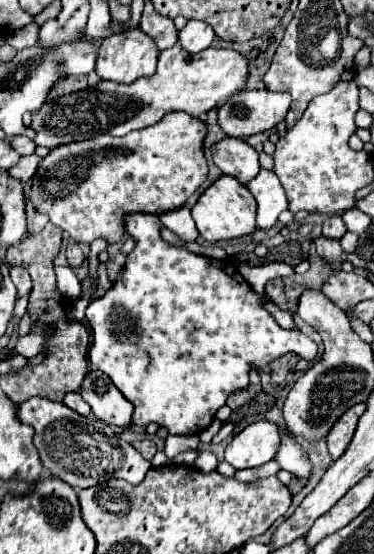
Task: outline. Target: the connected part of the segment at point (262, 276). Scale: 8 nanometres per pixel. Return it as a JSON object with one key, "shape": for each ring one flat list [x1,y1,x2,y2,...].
{"shape":[[268,263,262,267,248,267,248,265,240,265,238,271,240,275,256,289,256,291,264,291,264,285,275,278,284,278,290,276,290,265,286,263]]}

